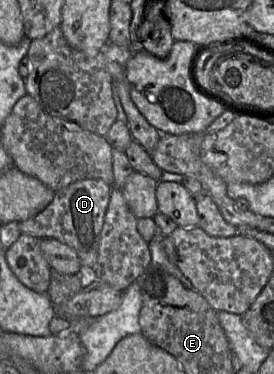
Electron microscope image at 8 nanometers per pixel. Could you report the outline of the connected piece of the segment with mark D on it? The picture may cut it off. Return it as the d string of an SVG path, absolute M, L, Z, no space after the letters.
M85 179L55 192L48 206L34 217L19 222L22 234L37 238L53 238L72 248L83 269L92 269L97 261L100 234L109 204L111 187L102 180Z

